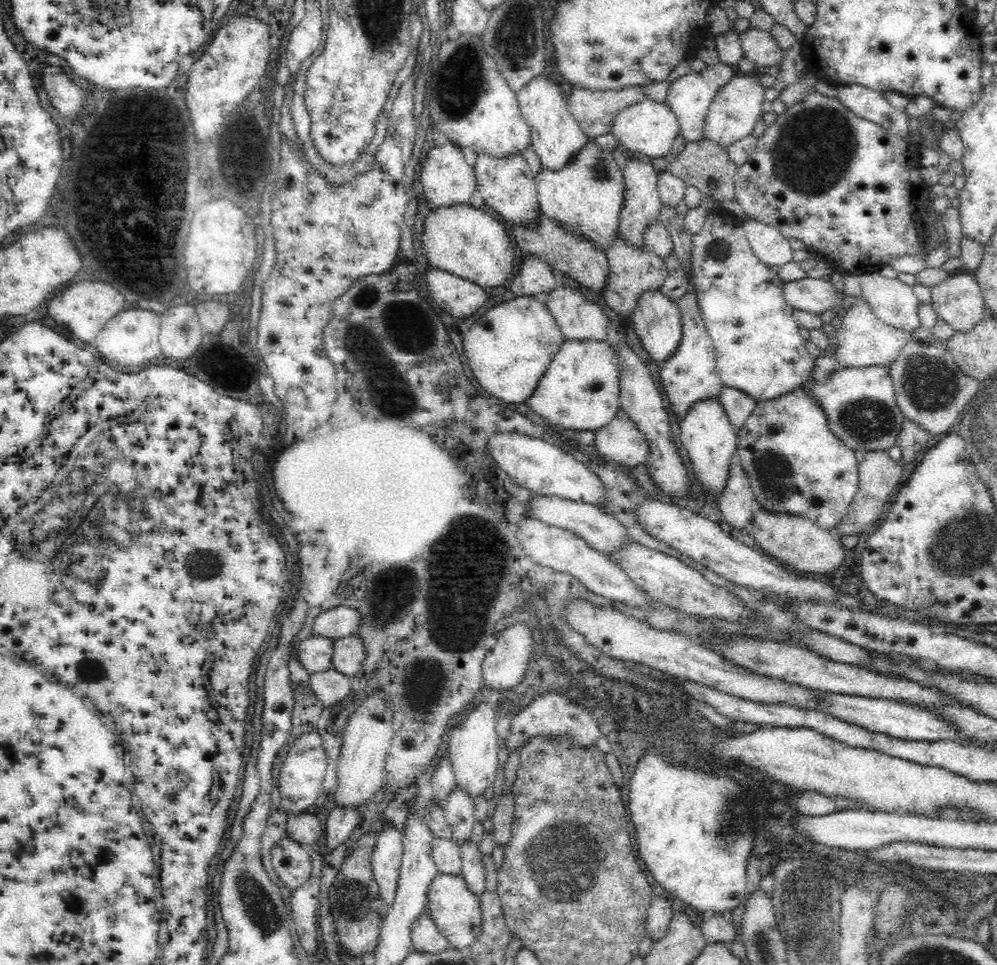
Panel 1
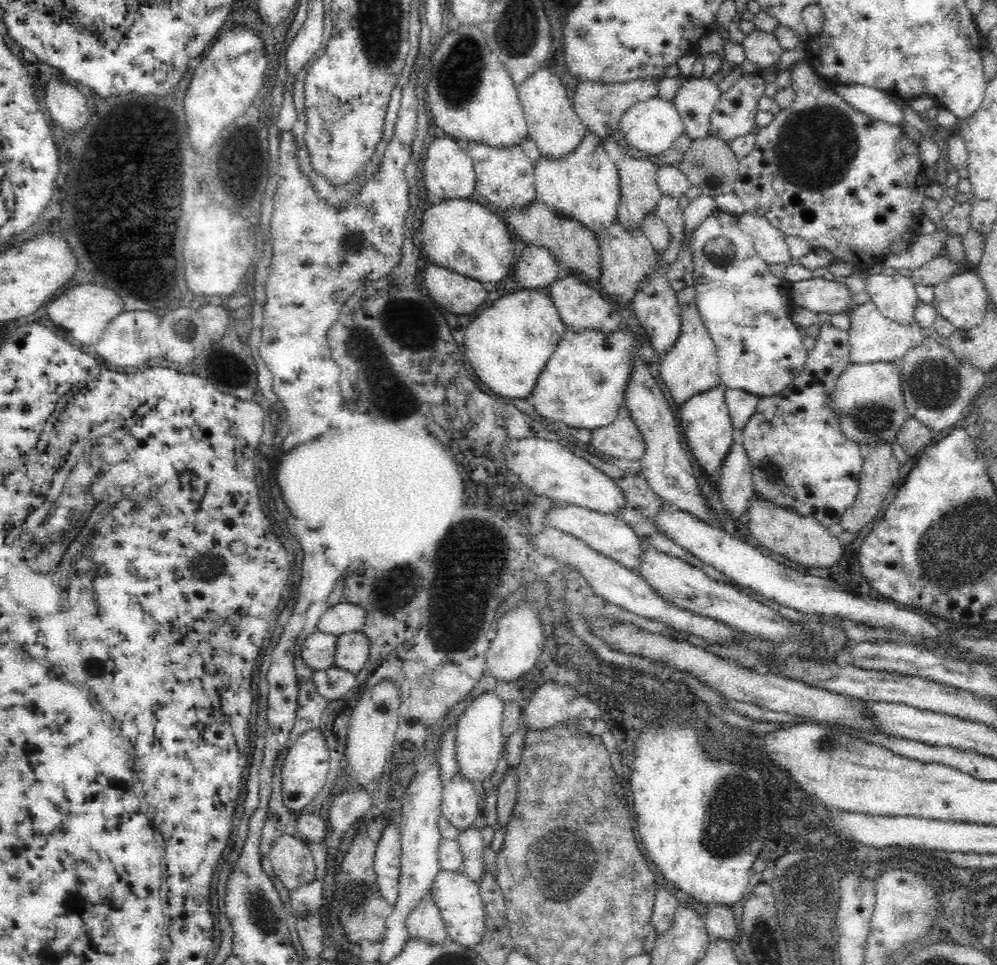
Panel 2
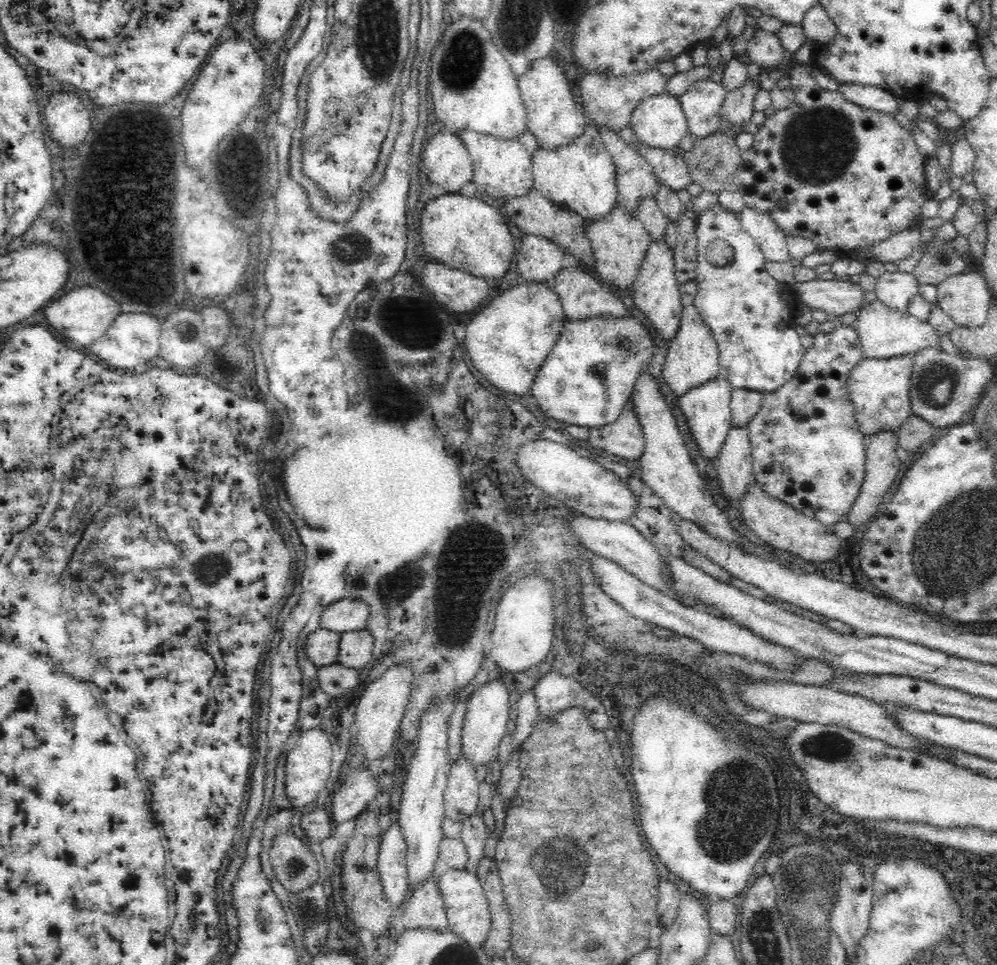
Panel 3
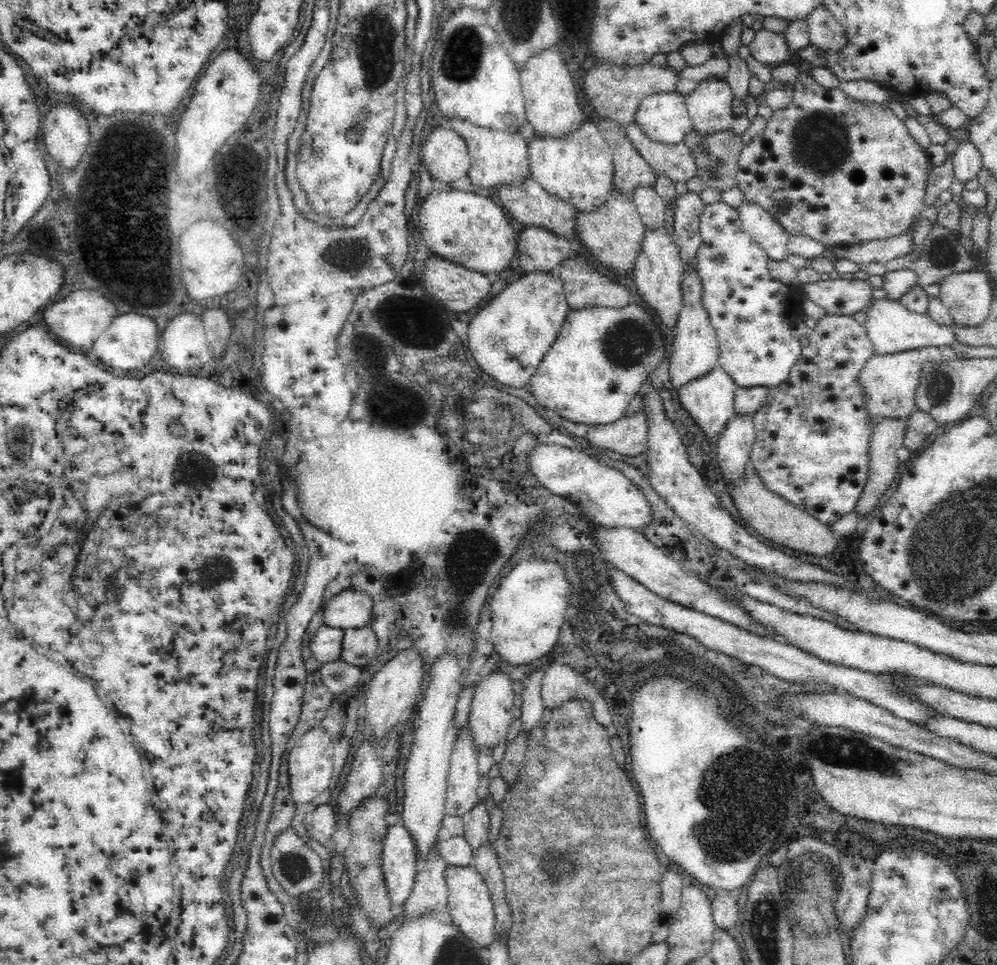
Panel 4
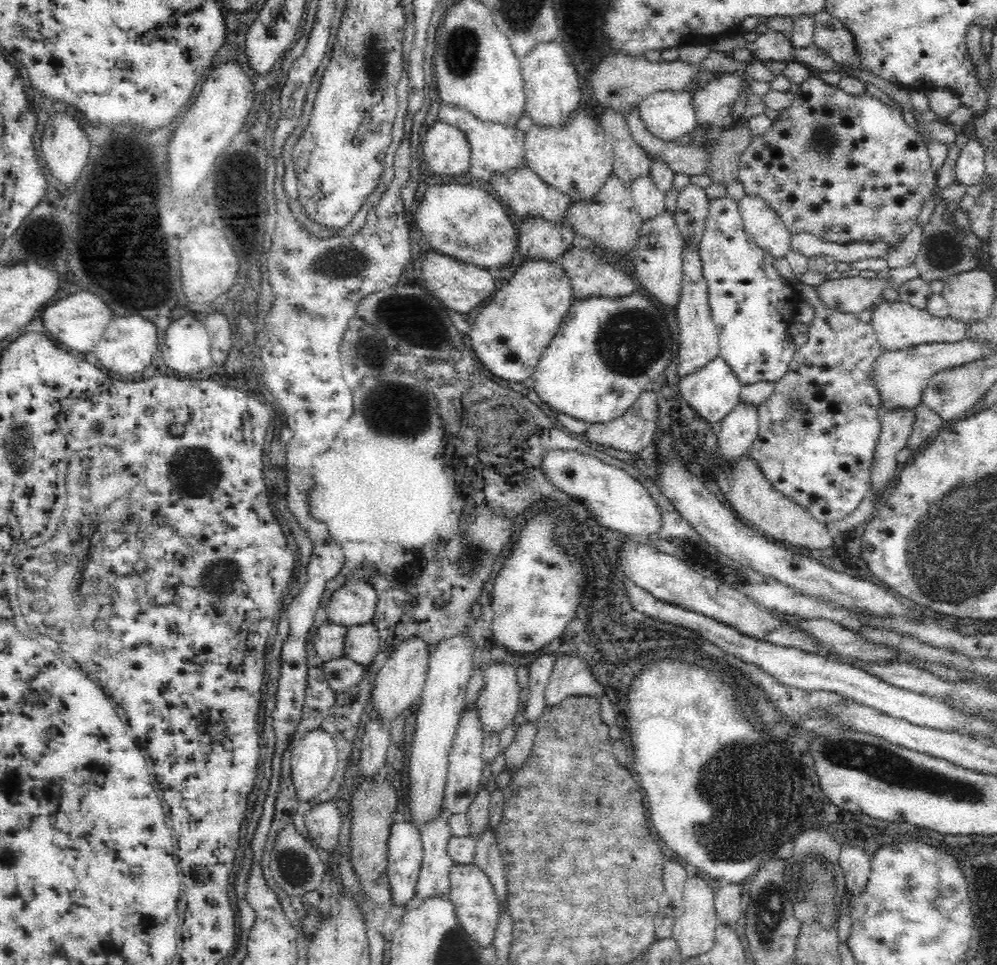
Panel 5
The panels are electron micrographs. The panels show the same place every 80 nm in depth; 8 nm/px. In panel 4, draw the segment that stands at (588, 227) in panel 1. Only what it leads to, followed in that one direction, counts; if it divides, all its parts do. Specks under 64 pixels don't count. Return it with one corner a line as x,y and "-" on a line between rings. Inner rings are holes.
590,121
580,122
580,126
566,137
542,137
534,132
527,143
528,161
534,180
553,196
570,202
580,212
598,209
610,196
609,187
613,182
613,152
598,125

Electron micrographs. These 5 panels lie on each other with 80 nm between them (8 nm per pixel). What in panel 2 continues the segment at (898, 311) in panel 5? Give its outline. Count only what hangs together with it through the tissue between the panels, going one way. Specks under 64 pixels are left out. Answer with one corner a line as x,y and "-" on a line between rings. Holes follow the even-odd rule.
872,301
864,304
853,304
848,311
850,328
847,333
847,355
852,364
872,364
874,362
898,362
904,353
917,342
921,341
924,328
914,326
900,326
897,322
888,320
877,311

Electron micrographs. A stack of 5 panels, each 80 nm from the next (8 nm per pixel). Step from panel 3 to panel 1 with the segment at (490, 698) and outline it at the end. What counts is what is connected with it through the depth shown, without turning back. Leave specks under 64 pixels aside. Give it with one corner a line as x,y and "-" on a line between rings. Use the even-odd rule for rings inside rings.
480,703
470,712
466,714
460,724
458,724
449,736
450,742
447,745
447,754
450,757
450,766
452,767
452,774
454,777
455,788
463,792
465,796
471,798
471,800
476,800
478,796
484,796
486,788
494,784
496,780
496,770
498,770
498,751
499,737
495,733
495,722
497,720
494,707
490,703

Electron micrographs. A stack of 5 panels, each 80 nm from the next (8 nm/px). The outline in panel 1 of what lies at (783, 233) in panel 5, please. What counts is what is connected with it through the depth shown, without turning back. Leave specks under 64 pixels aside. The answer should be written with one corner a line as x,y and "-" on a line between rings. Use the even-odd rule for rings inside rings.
750,218
743,219
742,228
751,250
760,262
773,269
792,262
792,252
795,250
788,238
782,236
776,228

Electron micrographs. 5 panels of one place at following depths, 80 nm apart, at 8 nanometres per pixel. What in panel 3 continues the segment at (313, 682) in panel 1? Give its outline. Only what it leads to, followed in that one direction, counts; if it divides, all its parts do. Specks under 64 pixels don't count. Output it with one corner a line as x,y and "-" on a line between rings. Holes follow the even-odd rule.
339,662
317,669
317,680
321,689
334,698
358,685
359,671

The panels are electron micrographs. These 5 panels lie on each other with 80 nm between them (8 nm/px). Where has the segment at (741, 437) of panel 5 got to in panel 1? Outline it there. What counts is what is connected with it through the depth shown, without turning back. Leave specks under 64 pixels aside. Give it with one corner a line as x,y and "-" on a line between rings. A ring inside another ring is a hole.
736,454
731,464
730,478
728,478
724,494
718,498
718,506
722,512
722,519
726,524
730,524
732,531
743,531
748,524
753,522
752,502
755,497
747,476
741,472

